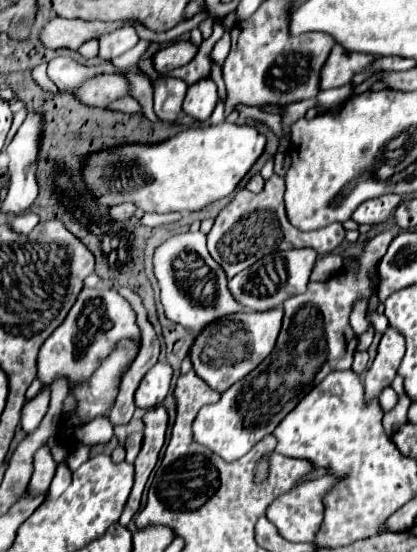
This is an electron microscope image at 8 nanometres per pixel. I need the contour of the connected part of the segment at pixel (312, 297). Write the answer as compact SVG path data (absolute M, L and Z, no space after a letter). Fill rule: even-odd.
M395 229L379 233L357 257L355 269L343 269L343 273L333 275L323 283L309 283L305 293L285 301L283 329L273 353L245 379L221 393L217 403L205 405L199 411L193 423L195 441L209 447L229 463L237 461L267 433L273 433L275 425L279 425L279 421L283 421L283 417L287 417L287 413L295 409L295 405L315 385L319 385L323 377L327 377L331 371L351 369L359 341L349 325L349 315L359 299L371 297L375 285L379 283L377 265L395 235Z

